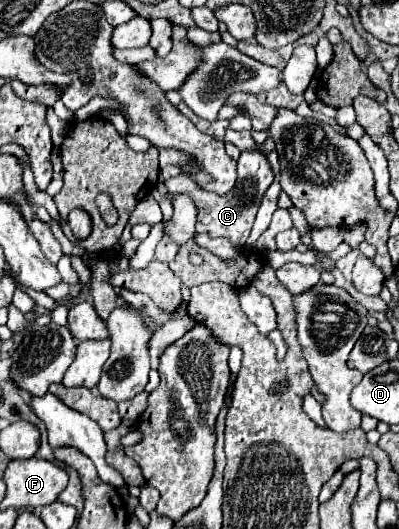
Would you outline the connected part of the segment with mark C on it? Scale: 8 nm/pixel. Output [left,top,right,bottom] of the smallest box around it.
[184,151,274,245]

